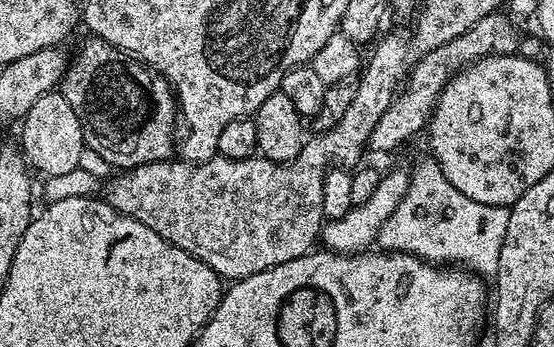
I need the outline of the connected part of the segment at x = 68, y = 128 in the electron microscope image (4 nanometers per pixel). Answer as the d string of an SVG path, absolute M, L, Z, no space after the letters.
M56 89L37 97L37 101L33 101L33 109L29 109L29 113L23 116L21 126L23 157L43 177L73 173L73 169L77 169L84 162L85 144L81 121L77 121L77 113L73 113L69 101L65 101L62 90Z

